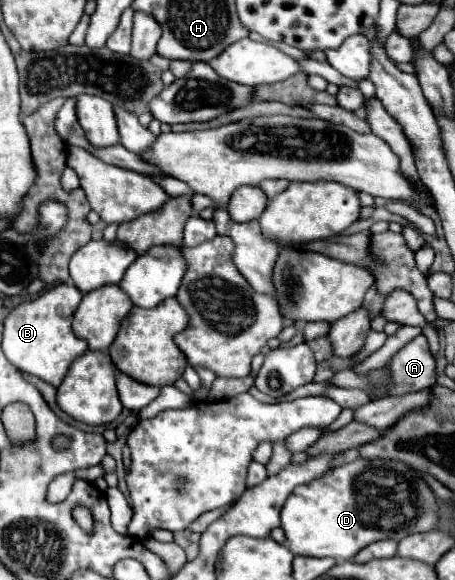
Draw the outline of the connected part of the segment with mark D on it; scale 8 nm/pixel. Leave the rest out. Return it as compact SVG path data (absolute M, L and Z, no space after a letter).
M357 459L347 465L329 469L319 479L295 487L281 511L281 529L287 537L285 545L293 551L293 555L333 557L339 561L351 561L363 547L381 539L401 541L411 533L433 531L437 523L439 505L423 475L393 459Z

